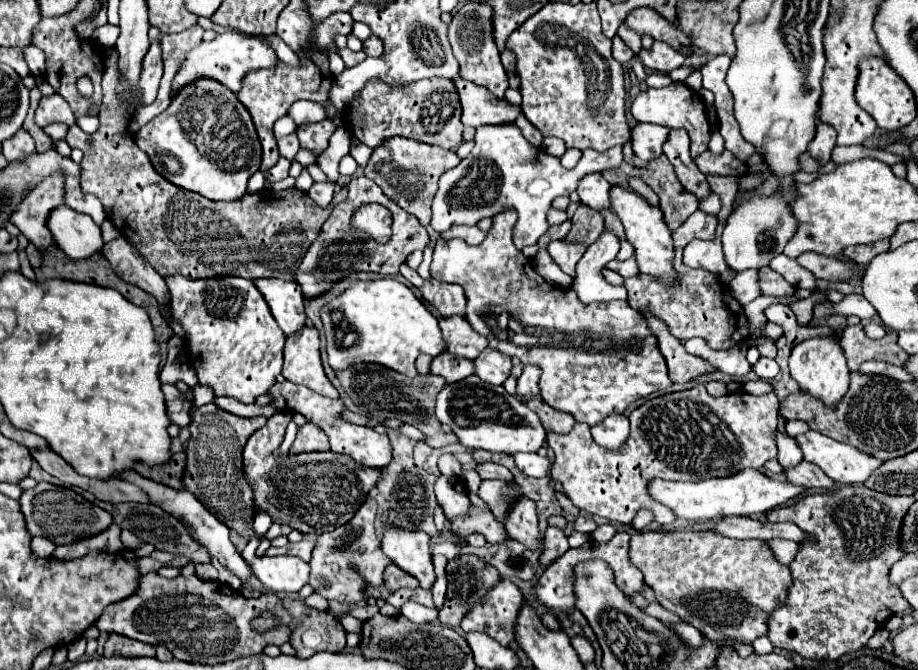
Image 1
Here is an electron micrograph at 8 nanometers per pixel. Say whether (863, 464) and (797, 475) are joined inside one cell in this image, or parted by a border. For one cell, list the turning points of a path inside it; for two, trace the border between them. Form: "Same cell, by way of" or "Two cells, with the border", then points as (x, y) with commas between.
Two cells, with the border (803, 460), (809, 461), (809, 463), (814, 463), (815, 465), (821, 467), (821, 469), (823, 469), (823, 471), (834, 481), (835, 486)

